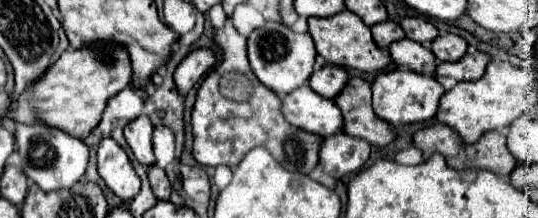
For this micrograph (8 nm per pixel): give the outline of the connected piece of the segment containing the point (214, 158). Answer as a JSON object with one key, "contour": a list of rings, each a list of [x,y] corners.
{"contour":[[[245,62],[245,78],[249,80],[249,92],[245,100],[233,100],[221,92],[221,76],[217,70],[205,76],[191,112],[193,158],[203,166],[225,164],[235,168],[235,164],[241,162],[241,158],[251,148],[265,146],[283,168],[309,174],[319,162],[321,136],[297,130],[281,116],[281,100],[253,76],[249,62]]]}

